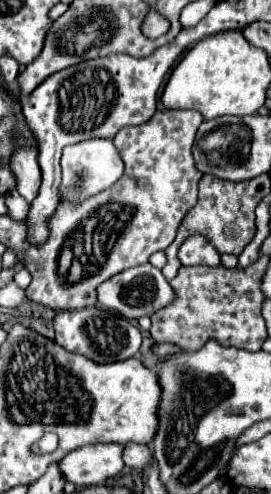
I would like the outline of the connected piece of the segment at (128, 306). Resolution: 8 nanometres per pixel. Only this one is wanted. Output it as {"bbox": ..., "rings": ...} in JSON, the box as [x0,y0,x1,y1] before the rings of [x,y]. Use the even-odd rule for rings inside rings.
{"bbox":[97,262,175,320],"rings":[[[147,262],[147,264],[141,264],[141,266],[133,266],[125,272],[115,274],[113,278],[105,280],[97,288],[97,298],[99,298],[99,304],[103,304],[105,308],[117,310],[121,316],[125,316],[129,320],[139,320],[141,316],[151,316],[153,312],[171,304],[173,298],[175,298],[175,292],[169,286],[169,282],[165,280],[165,276],[161,274],[161,270],[153,268]]]}

